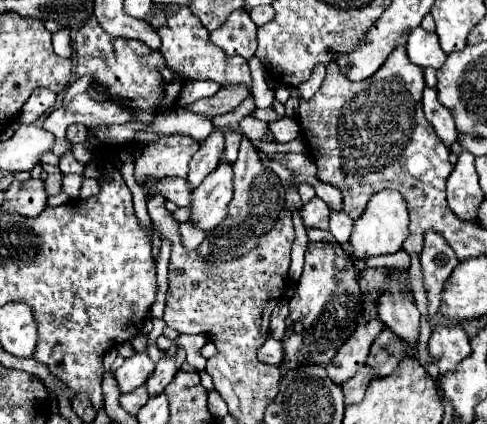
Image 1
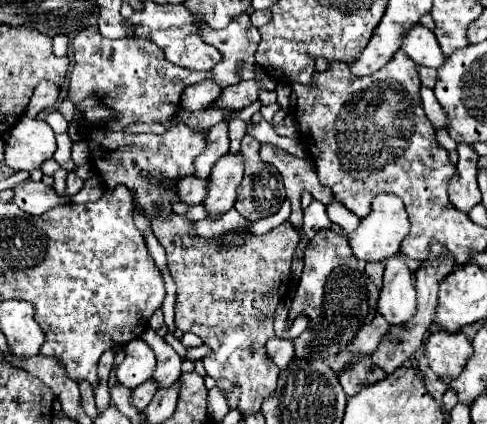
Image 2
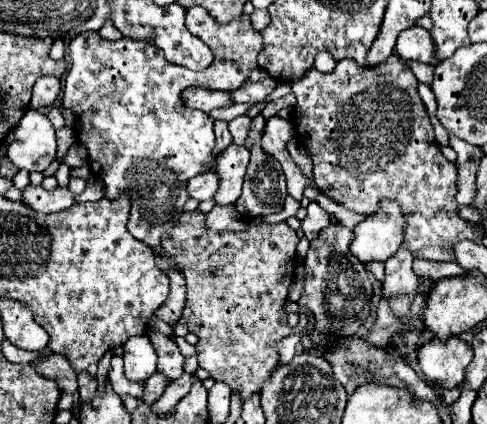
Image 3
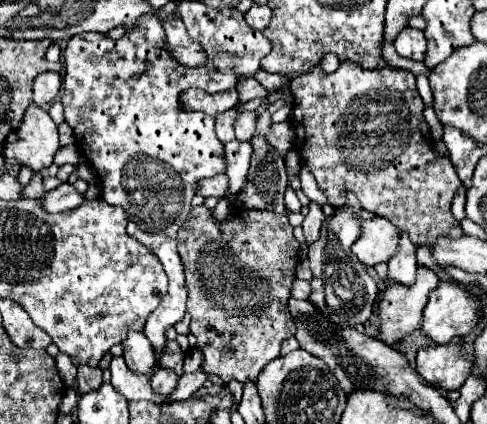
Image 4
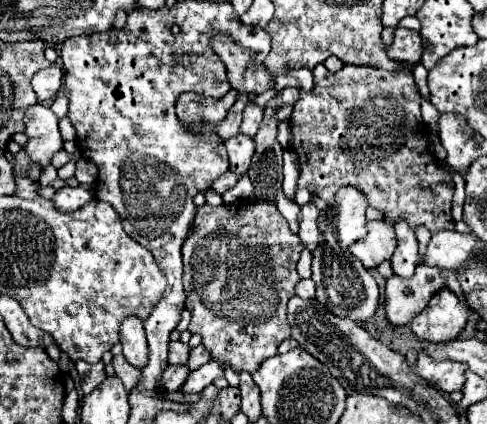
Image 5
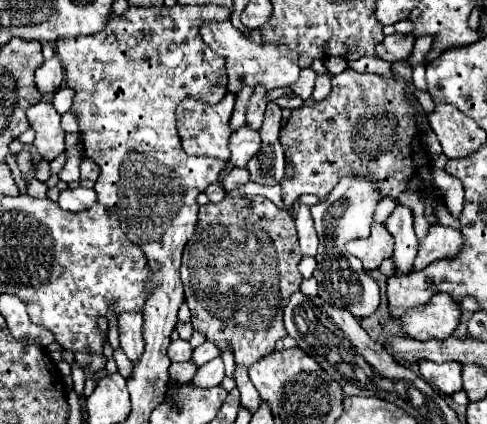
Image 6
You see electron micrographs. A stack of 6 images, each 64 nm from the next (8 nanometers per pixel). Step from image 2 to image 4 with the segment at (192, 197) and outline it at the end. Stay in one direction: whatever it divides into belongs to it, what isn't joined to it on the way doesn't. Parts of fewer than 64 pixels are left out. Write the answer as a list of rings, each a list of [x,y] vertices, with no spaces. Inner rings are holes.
[[[220,174],[220,176],[212,176],[212,178],[200,180],[196,194],[202,196],[202,198],[208,198],[208,196],[222,198],[222,194],[226,190],[228,190],[228,178],[226,178],[226,174]]]

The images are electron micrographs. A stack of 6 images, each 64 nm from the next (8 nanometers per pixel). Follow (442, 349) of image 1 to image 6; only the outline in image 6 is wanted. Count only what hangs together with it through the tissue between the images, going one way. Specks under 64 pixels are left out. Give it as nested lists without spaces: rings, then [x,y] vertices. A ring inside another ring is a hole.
[[[420,360],[422,378],[440,394],[454,394],[462,390],[462,364],[460,362],[444,362],[436,364],[432,360]]]

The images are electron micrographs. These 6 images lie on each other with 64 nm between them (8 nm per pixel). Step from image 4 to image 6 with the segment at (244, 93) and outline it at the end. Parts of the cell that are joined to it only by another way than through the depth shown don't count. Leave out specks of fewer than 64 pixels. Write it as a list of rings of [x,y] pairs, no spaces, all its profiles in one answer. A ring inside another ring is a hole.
[[[208,22],[200,28],[200,34],[204,42],[226,60],[226,74],[228,74],[228,90],[238,92],[240,86],[264,86],[266,90],[278,88],[278,86],[290,86],[298,80],[300,66],[298,66],[298,54],[292,52],[284,44],[254,44],[246,38],[244,32],[236,30],[232,22]]]

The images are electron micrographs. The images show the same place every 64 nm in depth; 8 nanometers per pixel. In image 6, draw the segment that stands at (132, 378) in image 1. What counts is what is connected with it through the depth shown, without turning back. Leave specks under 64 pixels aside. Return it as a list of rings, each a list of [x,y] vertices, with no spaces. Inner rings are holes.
[[[122,314],[118,316],[118,332],[120,332],[120,348],[128,356],[130,362],[140,360],[144,352],[144,338],[142,338],[142,314]]]

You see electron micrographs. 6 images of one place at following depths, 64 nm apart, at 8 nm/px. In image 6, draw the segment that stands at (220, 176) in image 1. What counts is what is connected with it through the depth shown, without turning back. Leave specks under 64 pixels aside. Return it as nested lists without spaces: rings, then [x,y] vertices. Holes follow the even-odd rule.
[[[242,126],[238,132],[230,136],[228,148],[230,148],[230,162],[236,168],[246,168],[248,160],[260,148],[260,134],[248,126]]]

